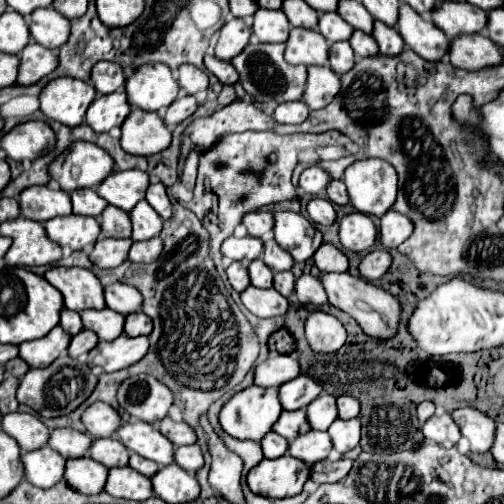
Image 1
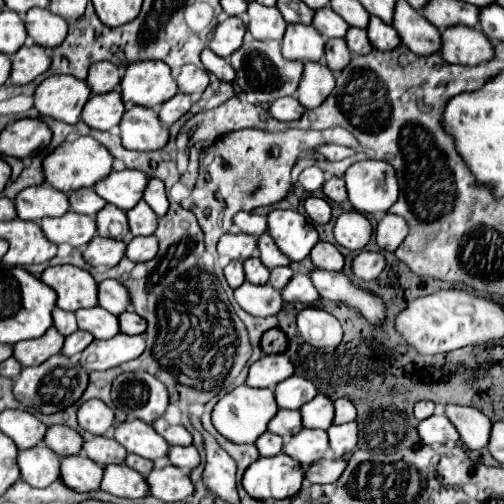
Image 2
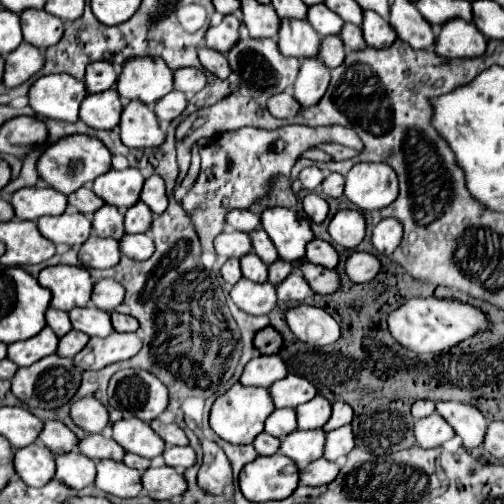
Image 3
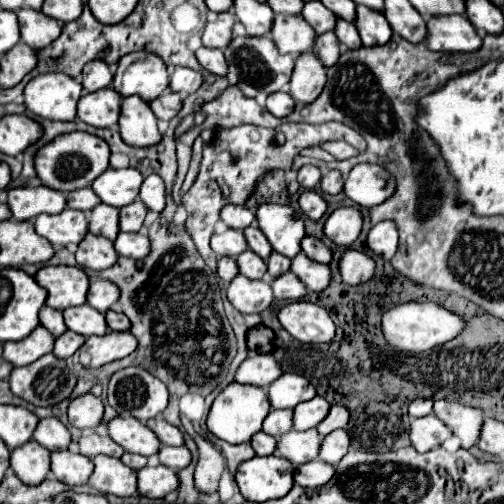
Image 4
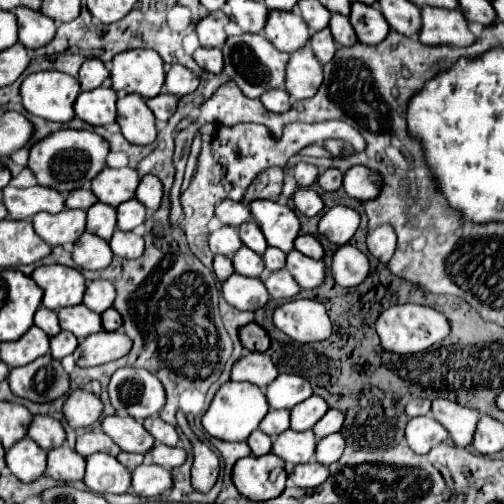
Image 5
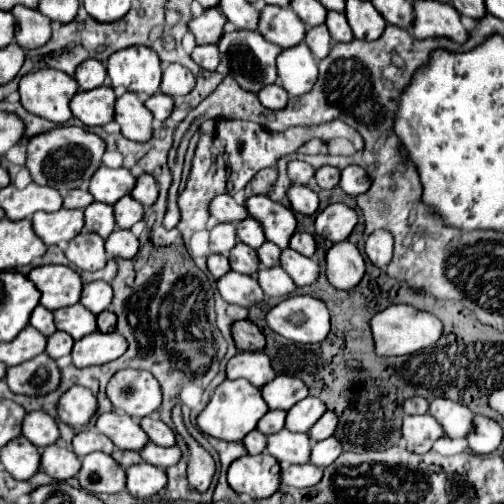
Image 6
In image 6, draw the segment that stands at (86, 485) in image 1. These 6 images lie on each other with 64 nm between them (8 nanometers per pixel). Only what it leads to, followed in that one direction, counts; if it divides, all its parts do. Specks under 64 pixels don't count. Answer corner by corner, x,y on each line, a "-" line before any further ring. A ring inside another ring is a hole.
50,444
42,450
40,468
48,472
54,480
68,480
80,470
80,458
70,448

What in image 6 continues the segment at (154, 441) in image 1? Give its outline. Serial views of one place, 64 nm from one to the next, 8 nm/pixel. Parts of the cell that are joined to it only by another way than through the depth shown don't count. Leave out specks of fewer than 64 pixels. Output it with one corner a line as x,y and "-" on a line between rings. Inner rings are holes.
104,412
96,418
94,428
108,436
120,450
140,450
148,442
146,432
128,414

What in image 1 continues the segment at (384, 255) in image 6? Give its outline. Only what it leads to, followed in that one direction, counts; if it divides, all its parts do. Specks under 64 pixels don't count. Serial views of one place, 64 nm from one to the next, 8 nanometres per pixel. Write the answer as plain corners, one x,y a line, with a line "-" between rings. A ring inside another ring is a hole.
388,210
380,218
380,242
386,250
398,248
412,234
412,222
398,212

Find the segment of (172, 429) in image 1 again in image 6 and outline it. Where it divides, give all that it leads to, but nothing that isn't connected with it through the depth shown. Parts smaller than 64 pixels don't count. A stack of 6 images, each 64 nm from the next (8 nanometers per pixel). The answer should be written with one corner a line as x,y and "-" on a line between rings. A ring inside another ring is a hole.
158,416
142,418
140,426
148,434
150,442
154,442
158,446
174,446
174,432

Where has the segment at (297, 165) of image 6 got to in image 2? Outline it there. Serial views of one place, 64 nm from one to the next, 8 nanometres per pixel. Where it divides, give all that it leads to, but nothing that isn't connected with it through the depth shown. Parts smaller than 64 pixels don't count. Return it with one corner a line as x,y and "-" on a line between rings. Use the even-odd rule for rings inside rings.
312,166
312,168
306,168
302,174
300,174
300,186
306,190
306,192
316,192
318,188
322,188
326,180
326,174
318,168
318,166

